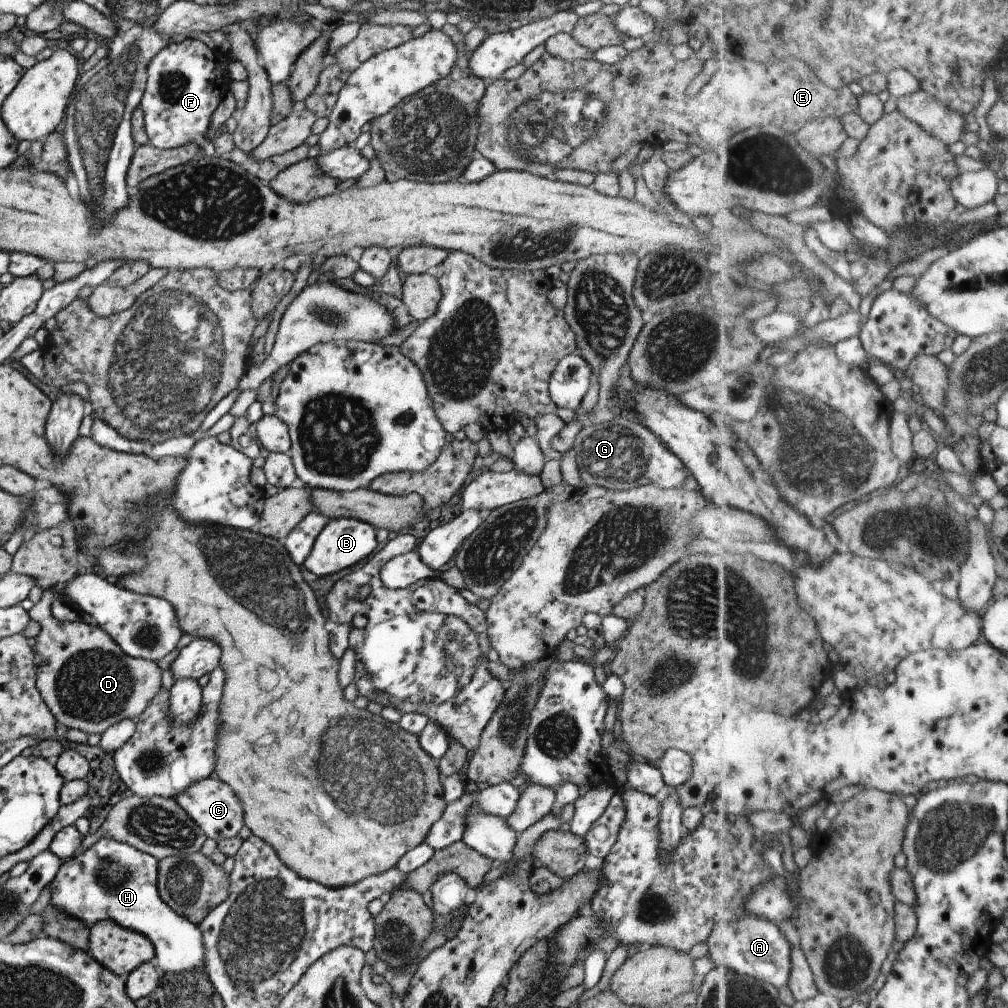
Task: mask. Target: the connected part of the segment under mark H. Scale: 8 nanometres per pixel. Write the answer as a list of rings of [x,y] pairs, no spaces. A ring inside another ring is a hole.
[[[104,837],[98,839],[94,846],[91,846],[89,849],[86,849],[84,852],[76,854],[70,860],[64,861],[63,865],[58,870],[57,875],[54,877],[54,880],[49,884],[50,885],[50,905],[55,906],[56,909],[62,911],[64,914],[67,914],[69,917],[78,919],[82,921],[87,927],[91,927],[93,924],[103,920],[113,920],[116,924],[119,924],[122,928],[133,930],[134,932],[142,933],[146,938],[150,939],[150,942],[154,945],[155,956],[158,958],[158,966],[161,972],[166,972],[170,974],[180,974],[190,971],[197,971],[197,968],[200,967],[203,969],[203,964],[205,963],[205,944],[202,940],[201,930],[195,925],[191,920],[188,920],[186,917],[180,916],[177,912],[174,912],[168,906],[159,895],[159,890],[157,887],[157,878],[158,878],[158,863],[159,860],[156,860],[153,856],[150,856],[148,853],[140,852],[136,849],[136,846],[130,846],[126,843],[115,841],[114,839],[109,839]]]

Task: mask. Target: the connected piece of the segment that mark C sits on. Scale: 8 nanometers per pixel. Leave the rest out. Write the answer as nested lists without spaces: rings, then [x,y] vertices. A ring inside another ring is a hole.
[[[216,776],[197,780],[196,783],[192,783],[184,792],[177,794],[174,800],[203,830],[207,838],[212,838],[212,840],[217,842],[234,838],[242,830],[242,826],[245,825],[243,821],[243,808],[236,793],[228,784],[222,782]]]

